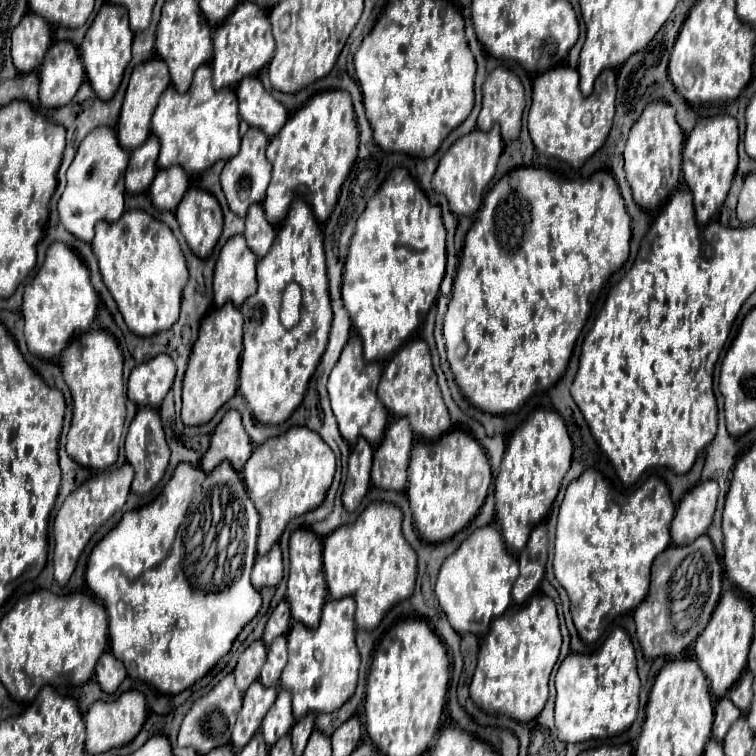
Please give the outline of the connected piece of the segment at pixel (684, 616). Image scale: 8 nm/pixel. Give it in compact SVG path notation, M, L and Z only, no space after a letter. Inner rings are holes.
M707 534L699 536L693 544L689 546L669 546L665 552L661 552L651 570L651 590L647 598L637 606L635 610L635 626L637 626L637 640L641 644L641 650L645 658L653 660L657 656L681 656L681 652L703 632L707 626L717 600L721 594L721 566L713 548L713 542L709 540Z

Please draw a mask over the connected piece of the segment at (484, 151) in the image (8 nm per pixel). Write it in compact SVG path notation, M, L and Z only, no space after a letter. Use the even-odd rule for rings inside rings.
M495 126L489 132L473 130L461 138L457 138L453 142L453 146L443 154L443 158L439 160L439 166L435 170L435 176L433 176L433 188L435 188L435 192L447 196L453 214L473 216L477 212L477 208L481 206L483 194L495 176L501 152L503 152L503 138L499 132L499 126Z

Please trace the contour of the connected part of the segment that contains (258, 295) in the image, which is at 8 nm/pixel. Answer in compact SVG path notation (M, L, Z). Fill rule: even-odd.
M295 198L287 220L283 220L277 240L257 262L257 292L239 308L243 314L243 354L239 368L239 392L247 400L251 414L261 424L283 424L301 404L309 378L315 372L331 328L331 304L325 274L323 234L311 206ZM289 282L301 286L301 322L291 330L281 326L281 296Z

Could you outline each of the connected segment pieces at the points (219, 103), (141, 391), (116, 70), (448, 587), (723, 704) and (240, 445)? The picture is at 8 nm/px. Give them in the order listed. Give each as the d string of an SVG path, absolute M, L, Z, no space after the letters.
M203 64L195 70L191 88L185 94L179 94L173 86L163 92L153 114L153 134L161 142L157 160L161 168L183 166L189 174L199 174L217 160L229 160L239 152L237 96L231 88L215 92L211 86L211 66Z
M159 354L133 368L127 382L127 396L145 408L159 408L169 392L175 376L175 362L167 354Z
M103 4L79 46L87 78L101 100L109 100L117 92L123 72L131 62L131 42L133 42L133 32L129 28L127 8L117 4Z
M483 526L477 528L449 558L445 558L435 584L435 596L455 632L485 636L491 622L509 608L511 588L517 576L519 562L507 552L499 530L495 526Z
M727 696L719 698L717 706L715 706L715 722L713 722L713 738L715 740L723 740L729 726L741 716L741 710L735 708L735 704L731 704L731 700Z
M227 410L223 420L217 424L215 432L211 434L211 444L203 454L201 468L203 472L211 472L221 460L229 460L231 466L237 472L241 472L251 452L253 452L253 444L243 428L239 412Z

